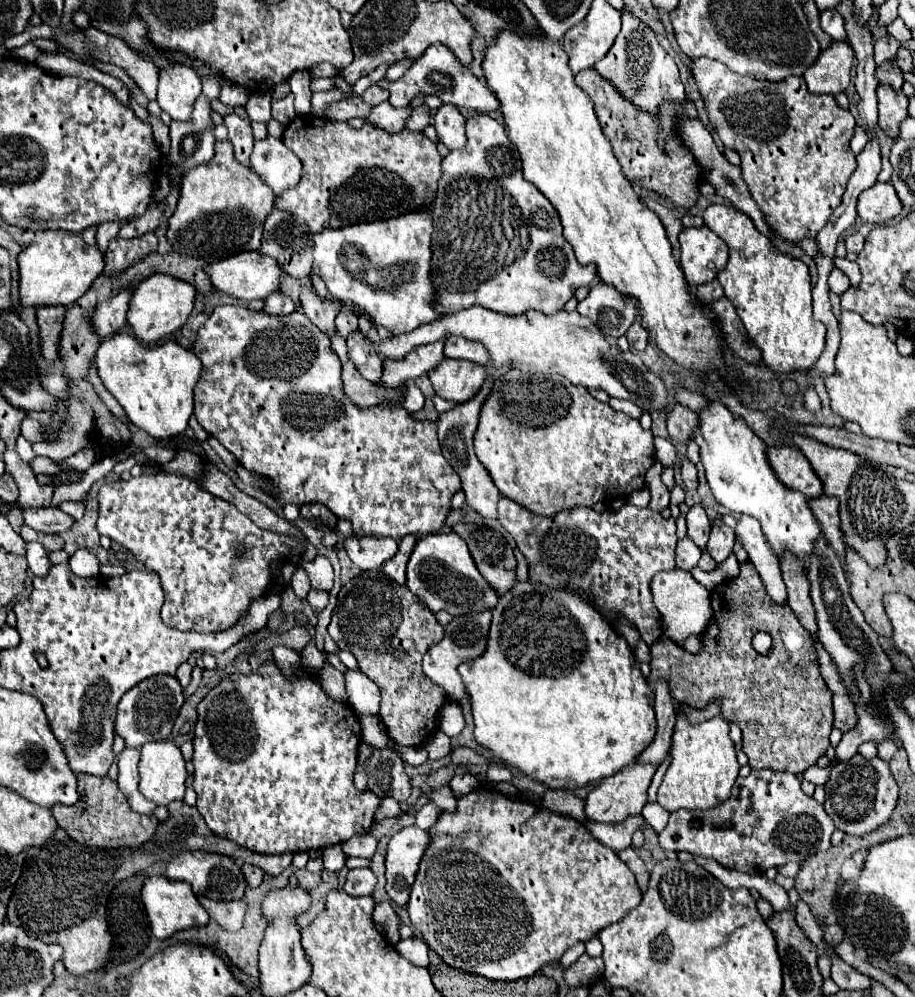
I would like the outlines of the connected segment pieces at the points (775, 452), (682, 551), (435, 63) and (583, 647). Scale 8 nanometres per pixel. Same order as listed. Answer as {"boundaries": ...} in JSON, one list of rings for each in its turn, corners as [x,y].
{"boundaries":[[[[779,445],[767,449],[767,461],[779,481],[787,489],[803,493],[807,499],[823,495],[821,481],[815,477],[807,457],[795,445]]],[[[689,537],[679,539],[679,543],[677,543],[677,567],[679,569],[691,571],[697,565],[699,557],[701,557],[701,551],[693,545],[693,541]]],[[[443,43],[431,45],[423,53],[423,57],[419,57],[401,79],[383,81],[383,83],[379,83],[379,87],[387,89],[391,93],[389,103],[397,109],[407,107],[413,101],[413,97],[419,93],[423,93],[423,95],[433,93],[433,95],[439,95],[439,99],[443,103],[449,103],[455,107],[467,107],[467,109],[475,109],[475,111],[483,111],[483,113],[491,113],[501,107],[497,95],[493,91],[489,91],[487,85],[481,83],[465,65],[461,65],[461,61],[455,57],[455,53]]],[[[527,581],[527,583],[517,583],[511,591],[501,595],[497,607],[493,609],[493,621],[491,621],[489,643],[487,643],[485,655],[475,661],[467,661],[459,665],[459,675],[467,687],[467,693],[471,695],[471,707],[473,707],[473,717],[475,717],[475,739],[483,747],[491,749],[495,757],[503,759],[507,765],[521,769],[525,775],[547,785],[549,789],[571,789],[573,791],[575,787],[583,787],[591,781],[609,777],[617,773],[621,767],[635,761],[641,755],[641,751],[653,741],[657,725],[655,725],[655,711],[653,711],[653,691],[649,683],[645,681],[645,677],[641,675],[637,659],[633,657],[633,651],[629,651],[627,641],[613,629],[609,621],[605,623],[603,615],[593,605],[583,601],[579,595],[559,591],[557,597],[553,597],[553,593],[555,591],[551,587],[543,587],[541,583]]]]}

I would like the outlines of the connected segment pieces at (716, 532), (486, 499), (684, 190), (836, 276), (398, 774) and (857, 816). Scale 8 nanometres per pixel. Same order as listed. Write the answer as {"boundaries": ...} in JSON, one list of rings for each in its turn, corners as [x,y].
{"boundaries":[[[[715,525],[711,529],[707,551],[715,559],[715,563],[723,563],[733,553],[733,545],[735,545],[735,537],[733,537],[733,529],[731,527]]],[[[505,365],[501,369],[489,369],[489,377],[487,381],[483,383],[483,387],[477,391],[477,395],[473,395],[467,403],[459,403],[455,405],[451,411],[445,411],[441,413],[439,417],[439,445],[441,445],[441,451],[443,451],[443,457],[449,461],[449,465],[457,471],[457,475],[461,477],[461,487],[467,495],[467,503],[477,511],[481,513],[483,517],[489,517],[489,519],[495,519],[497,517],[497,501],[501,497],[499,489],[495,487],[493,479],[489,477],[489,471],[479,463],[475,451],[473,451],[473,433],[477,429],[477,423],[479,423],[479,411],[481,411],[481,405],[487,401],[489,393],[491,393],[491,387],[493,383],[505,375],[511,367]]],[[[593,69],[577,73],[575,83],[595,103],[595,113],[601,123],[603,135],[609,139],[625,177],[631,183],[639,183],[659,195],[667,195],[675,205],[681,205],[685,209],[693,207],[699,197],[699,185],[701,185],[703,177],[701,177],[701,169],[695,163],[693,155],[685,149],[685,145],[675,135],[673,115],[685,113],[689,117],[697,117],[695,105],[689,99],[683,105],[665,103],[661,109],[661,119],[657,121],[651,115],[645,115],[639,109],[633,109],[633,105],[629,105],[629,101],[625,101],[625,97],[617,97],[617,91],[613,89],[613,85],[609,85],[607,81],[601,81],[601,77],[597,77],[597,73],[593,73]]],[[[833,269],[833,271],[829,273],[827,285],[829,285],[829,289],[831,289],[833,293],[841,295],[841,293],[845,293],[845,291],[849,289],[851,283],[849,283],[849,277],[845,277],[845,273],[841,273],[839,269]]],[[[371,747],[371,757],[367,759],[365,767],[357,765],[361,771],[367,773],[369,783],[367,787],[373,789],[377,797],[393,797],[397,801],[403,801],[411,793],[409,777],[403,771],[403,761],[397,753],[393,753],[391,747]]],[[[855,755],[847,763],[835,765],[825,785],[825,793],[825,811],[833,819],[835,827],[855,837],[861,837],[889,821],[897,805],[897,783],[889,771],[887,761],[879,757],[865,759],[861,755]]]]}

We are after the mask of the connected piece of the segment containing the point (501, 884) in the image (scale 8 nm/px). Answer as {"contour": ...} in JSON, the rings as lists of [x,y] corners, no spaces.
{"contour":[[[503,793],[499,797],[503,797],[503,809],[495,817],[495,829],[469,827],[463,835],[435,835],[435,831],[429,831],[433,837],[421,857],[407,911],[427,945],[447,965],[495,981],[517,981],[535,975],[551,961],[559,961],[567,947],[587,941],[603,927],[621,921],[627,911],[641,903],[643,895],[631,869],[577,819],[535,807],[519,797]]]}

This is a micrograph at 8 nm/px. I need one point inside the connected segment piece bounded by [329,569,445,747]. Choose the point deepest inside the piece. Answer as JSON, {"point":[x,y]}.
{"point":[386,627]}

